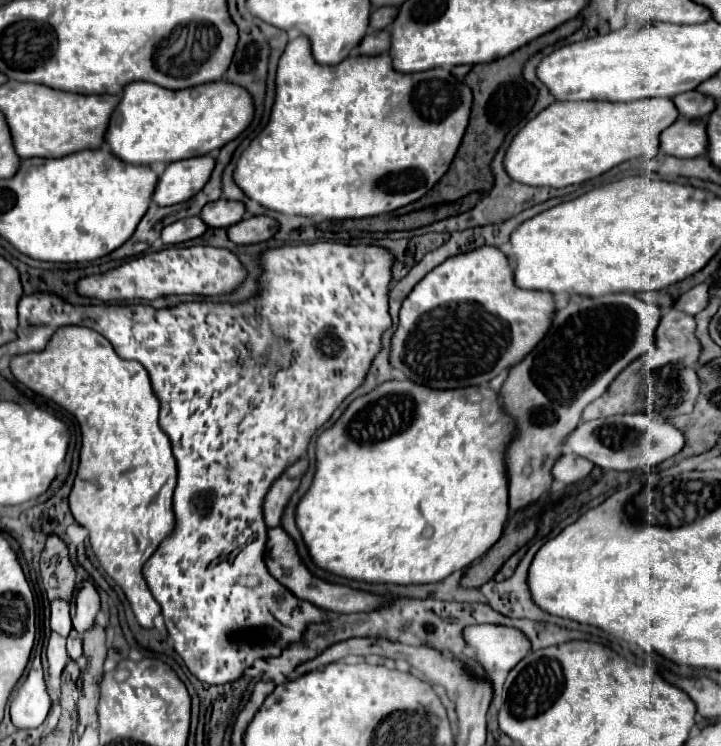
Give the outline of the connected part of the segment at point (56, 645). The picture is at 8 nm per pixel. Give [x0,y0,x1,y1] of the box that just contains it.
[47,634,69,680]

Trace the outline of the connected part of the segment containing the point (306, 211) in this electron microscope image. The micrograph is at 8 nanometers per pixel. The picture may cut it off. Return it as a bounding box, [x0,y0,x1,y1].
[233,36,471,220]

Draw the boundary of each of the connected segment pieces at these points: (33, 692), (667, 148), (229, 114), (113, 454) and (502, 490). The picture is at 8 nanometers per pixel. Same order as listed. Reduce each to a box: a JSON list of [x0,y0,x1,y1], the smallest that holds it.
[[11,664,51,728],[659,118,705,158],[105,82,253,164],[11,326,177,628],[295,380,509,586]]

